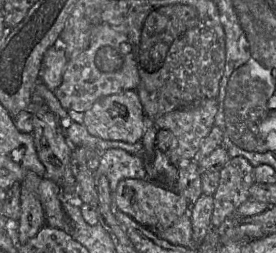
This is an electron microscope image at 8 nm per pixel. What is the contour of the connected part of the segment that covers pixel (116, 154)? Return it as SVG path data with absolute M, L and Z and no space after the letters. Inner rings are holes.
M108 149L99 153L99 165L94 171L94 178L97 175L106 176L113 193L121 180L146 178L143 158L123 149Z

